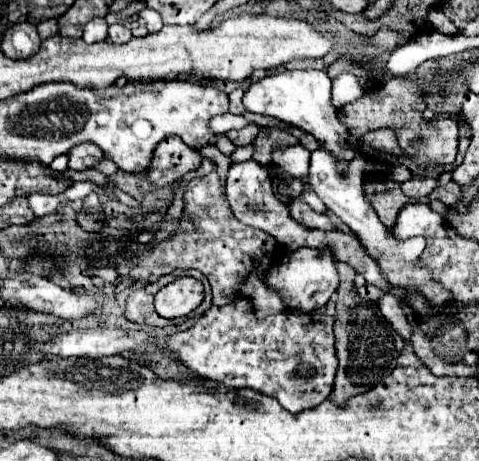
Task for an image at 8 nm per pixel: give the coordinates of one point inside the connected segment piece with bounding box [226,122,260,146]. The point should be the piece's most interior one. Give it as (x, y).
(244, 136)

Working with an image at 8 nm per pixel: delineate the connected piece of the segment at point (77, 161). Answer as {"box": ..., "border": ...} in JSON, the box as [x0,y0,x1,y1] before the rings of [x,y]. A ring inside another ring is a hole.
{"box":[68,142,102,170],"border":[[[84,142],[84,144],[78,144],[74,146],[74,150],[68,152],[68,166],[72,170],[86,170],[86,168],[92,168],[94,162],[102,160],[102,150],[90,142]]]}

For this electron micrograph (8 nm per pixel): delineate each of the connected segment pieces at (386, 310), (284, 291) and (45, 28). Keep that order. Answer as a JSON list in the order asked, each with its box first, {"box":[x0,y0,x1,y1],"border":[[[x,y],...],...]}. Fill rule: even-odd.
[{"box":[378,292,410,340],"border":[[[382,292],[382,296],[378,298],[378,308],[382,312],[382,316],[394,326],[394,330],[404,338],[408,340],[410,338],[410,326],[406,322],[406,316],[398,304],[398,298],[390,296],[388,292]]]},{"box":[266,248,338,312],"border":[[[300,248],[296,252],[290,252],[288,256],[284,256],[278,266],[270,268],[266,282],[286,298],[284,302],[290,310],[312,312],[316,308],[326,306],[328,298],[336,292],[338,274],[336,274],[334,258],[330,256],[330,252],[320,252],[316,248]]]},{"box":[36,20,58,38],"border":[[[46,20],[46,22],[40,22],[36,26],[36,30],[38,30],[40,38],[48,38],[48,36],[54,36],[58,32],[58,24],[56,24],[56,20]]]}]

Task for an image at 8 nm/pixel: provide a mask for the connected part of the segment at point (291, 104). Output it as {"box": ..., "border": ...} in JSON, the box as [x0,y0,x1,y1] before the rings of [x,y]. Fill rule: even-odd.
{"box":[244,70,356,162],"border":[[[286,70],[280,74],[266,76],[252,84],[244,94],[244,108],[262,116],[278,118],[286,124],[302,128],[318,138],[324,150],[332,152],[340,162],[350,160],[356,152],[346,144],[348,130],[338,122],[336,108],[330,98],[330,78],[324,70]]]}

